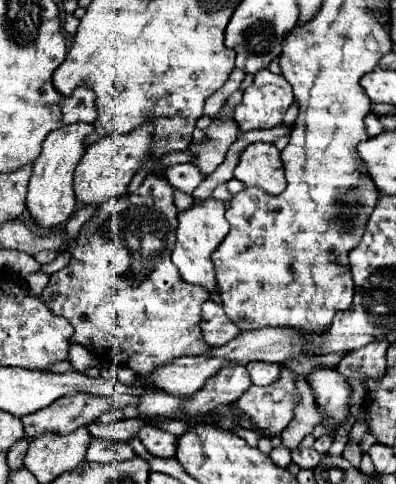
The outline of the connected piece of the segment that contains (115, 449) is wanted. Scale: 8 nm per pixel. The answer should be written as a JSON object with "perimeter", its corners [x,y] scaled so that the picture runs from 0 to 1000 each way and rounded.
{"perimeter":[[[232,909],[217,934],[222,955],[313,955],[328,946],[338,946],[338,930],[328,917],[273,909]]]}

